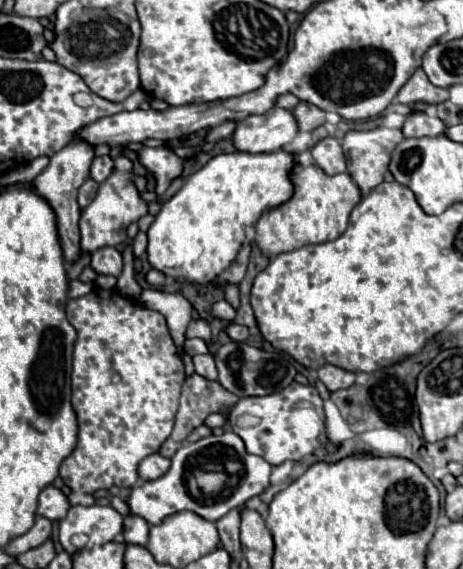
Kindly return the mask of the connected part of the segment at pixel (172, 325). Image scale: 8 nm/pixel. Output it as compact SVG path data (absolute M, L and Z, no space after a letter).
M147 288L141 292L141 304L149 310L159 310L167 318L167 326L171 332L171 338L177 344L177 350L183 352L183 340L187 324L193 320L193 306L187 298L181 294L167 294L161 290Z

